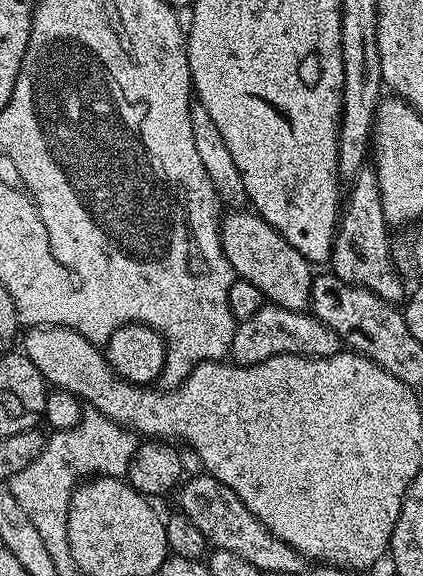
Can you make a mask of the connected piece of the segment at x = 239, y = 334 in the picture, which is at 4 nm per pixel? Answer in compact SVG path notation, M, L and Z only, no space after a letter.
M264 303L253 318L245 318L235 325L230 359L237 364L260 364L274 356L335 356L341 350L339 336L316 316L294 312Z

